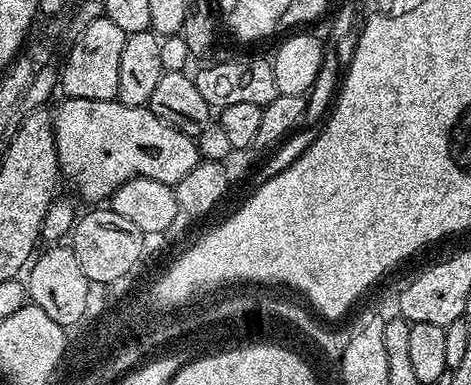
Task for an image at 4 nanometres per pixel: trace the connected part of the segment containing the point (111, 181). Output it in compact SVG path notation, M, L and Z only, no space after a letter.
M65 97L52 114L59 173L76 185L88 204L111 199L112 193L131 178L158 180L176 187L202 159L195 137L170 128L147 106L127 106L119 100L78 100Z

